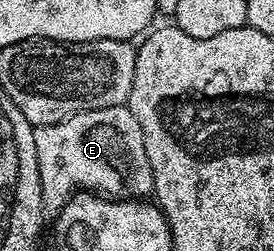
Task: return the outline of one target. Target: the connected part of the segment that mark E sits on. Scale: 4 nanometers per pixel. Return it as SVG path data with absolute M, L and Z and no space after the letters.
M128 104L92 109L71 115L59 123L39 125L33 130L35 155L39 167L41 203L44 212L56 214L78 191L88 191L110 199L145 199L153 192L153 172L143 143L143 127L131 115Z

